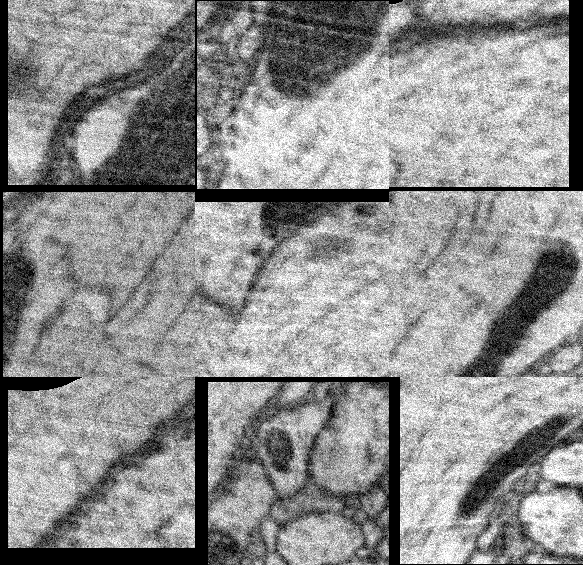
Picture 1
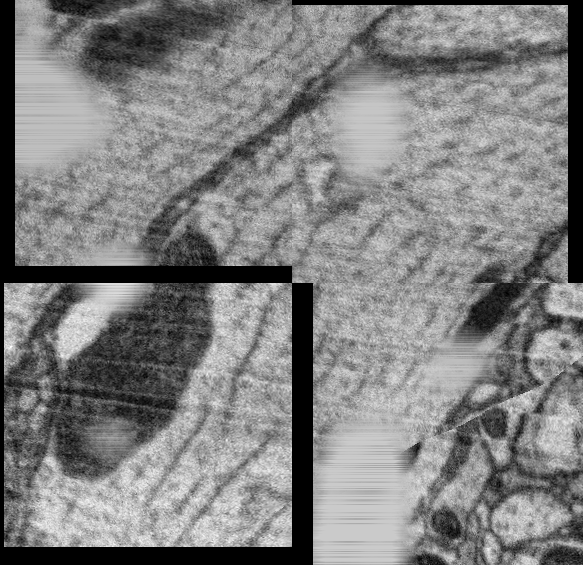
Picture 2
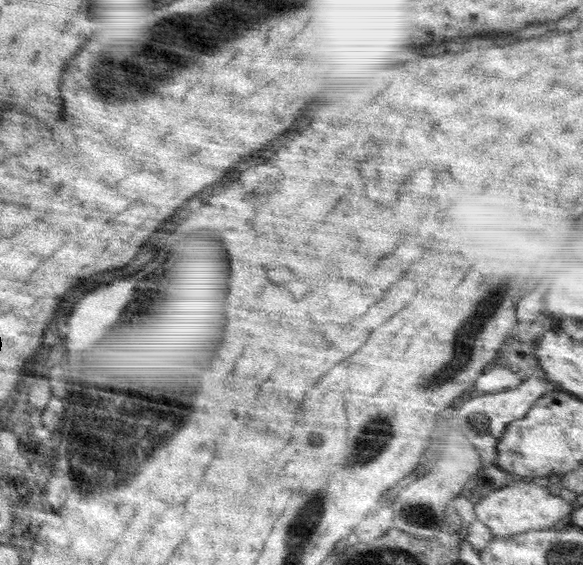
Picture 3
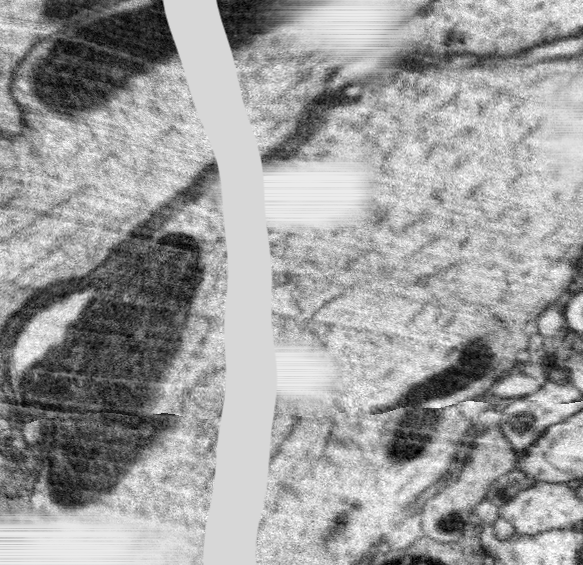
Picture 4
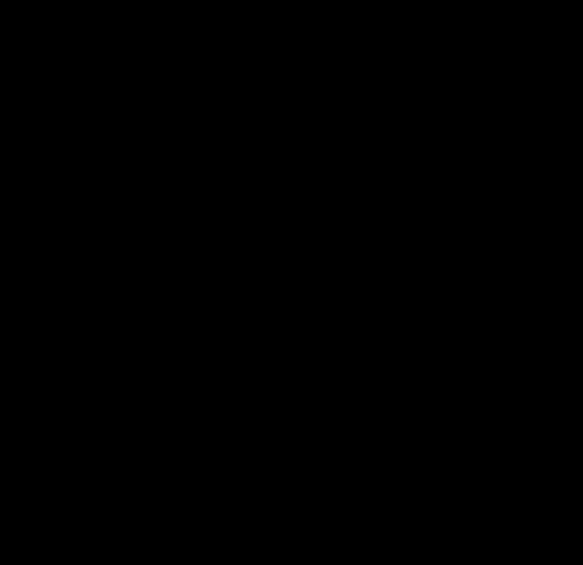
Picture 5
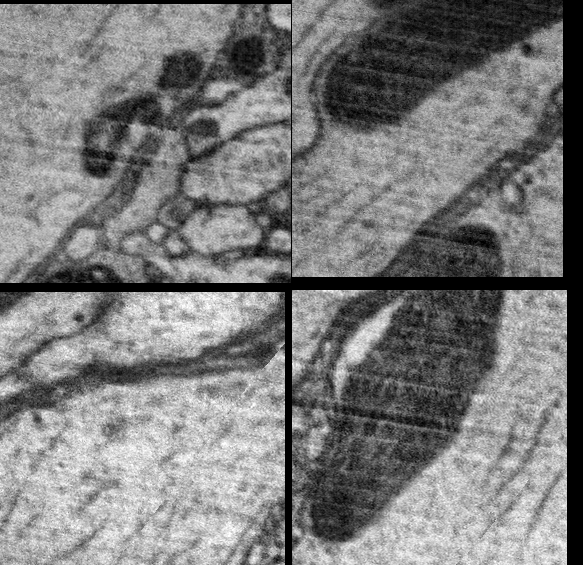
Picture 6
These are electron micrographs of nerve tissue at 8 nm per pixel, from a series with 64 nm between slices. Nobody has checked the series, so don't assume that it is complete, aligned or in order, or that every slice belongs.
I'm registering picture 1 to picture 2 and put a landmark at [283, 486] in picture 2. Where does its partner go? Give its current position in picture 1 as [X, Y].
[491, 297]

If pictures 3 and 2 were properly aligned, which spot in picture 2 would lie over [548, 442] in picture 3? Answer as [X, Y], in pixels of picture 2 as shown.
[560, 439]

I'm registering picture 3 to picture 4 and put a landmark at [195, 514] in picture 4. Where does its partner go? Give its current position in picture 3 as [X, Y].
[214, 517]

